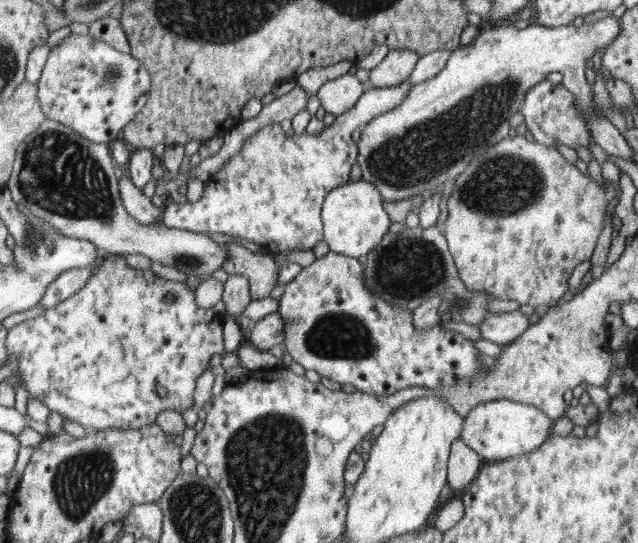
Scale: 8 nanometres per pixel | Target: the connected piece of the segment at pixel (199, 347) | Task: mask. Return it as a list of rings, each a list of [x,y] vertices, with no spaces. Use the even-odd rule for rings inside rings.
[[[120,254],[105,255],[87,284],[76,295],[59,302],[54,308],[46,309],[38,317],[20,322],[8,331],[4,339],[4,344],[8,348],[8,364],[16,362],[16,368],[9,379],[15,387],[19,386],[28,390],[29,398],[36,398],[42,404],[46,404],[50,413],[59,412],[63,419],[78,423],[88,431],[108,431],[109,429],[140,431],[142,428],[155,424],[159,415],[166,410],[176,410],[182,413],[194,406],[194,386],[198,377],[210,366],[212,356],[224,352],[222,320],[218,320],[220,315],[216,314],[212,307],[198,306],[195,291],[188,287],[187,282],[161,279],[152,269],[145,271],[130,267],[124,256]],[[168,296],[174,296],[174,300],[166,302]]]

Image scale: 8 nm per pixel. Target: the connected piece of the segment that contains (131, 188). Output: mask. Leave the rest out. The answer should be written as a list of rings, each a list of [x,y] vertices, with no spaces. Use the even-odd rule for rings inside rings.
[[[124,174],[120,180],[120,197],[135,220],[144,225],[160,224],[163,208],[156,208],[151,199],[131,182],[128,174]]]

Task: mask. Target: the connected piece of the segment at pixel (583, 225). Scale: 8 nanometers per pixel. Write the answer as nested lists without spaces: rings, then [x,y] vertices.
[[[516,135],[500,140],[498,145],[488,149],[483,156],[474,160],[467,167],[467,172],[464,172],[464,175],[460,175],[454,180],[452,196],[447,201],[448,211],[450,212],[448,212],[448,220],[444,224],[442,231],[446,234],[447,246],[454,257],[456,268],[459,269],[459,280],[463,282],[464,287],[470,293],[484,292],[496,299],[516,300],[520,304],[533,307],[540,306],[540,304],[549,307],[558,304],[558,301],[568,290],[570,272],[576,268],[576,264],[580,264],[582,260],[588,260],[592,256],[592,250],[594,250],[594,246],[598,242],[598,236],[600,236],[600,230],[602,230],[602,220],[604,220],[606,210],[609,210],[610,216],[612,208],[620,200],[619,184],[610,183],[609,181],[606,181],[606,183],[606,192],[602,192],[602,188],[596,182],[592,182],[588,178],[588,174],[582,174],[578,167],[572,166],[570,162],[567,162],[557,149],[543,146],[532,140],[531,137]]]

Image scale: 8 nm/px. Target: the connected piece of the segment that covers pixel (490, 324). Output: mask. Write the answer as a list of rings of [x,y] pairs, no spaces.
[[[521,311],[488,313],[484,321],[480,321],[480,336],[494,344],[508,345],[530,325],[529,318]]]

